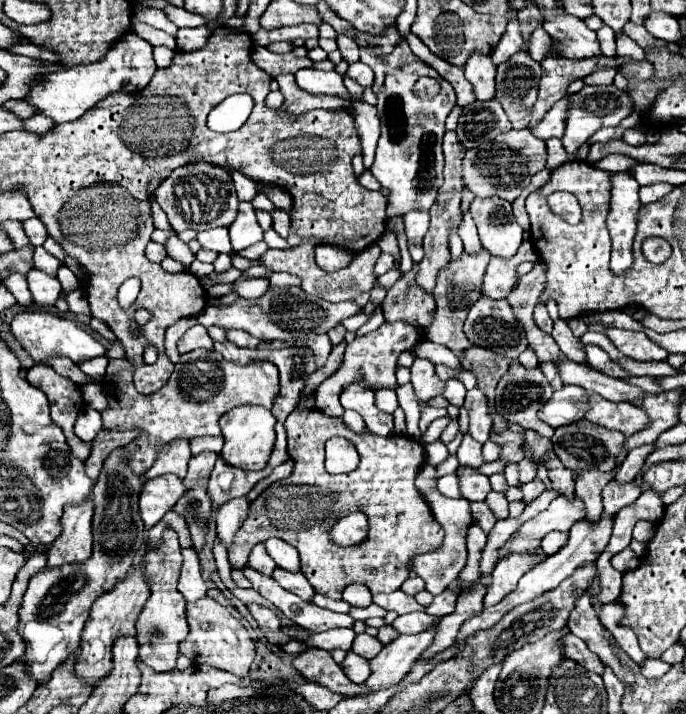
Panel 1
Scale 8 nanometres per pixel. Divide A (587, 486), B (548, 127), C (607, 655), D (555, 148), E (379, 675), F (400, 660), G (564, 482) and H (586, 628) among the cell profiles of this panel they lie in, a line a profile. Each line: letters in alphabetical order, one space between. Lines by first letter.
A
B
C H
D
E F
G

